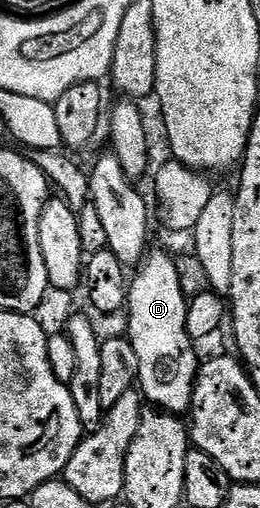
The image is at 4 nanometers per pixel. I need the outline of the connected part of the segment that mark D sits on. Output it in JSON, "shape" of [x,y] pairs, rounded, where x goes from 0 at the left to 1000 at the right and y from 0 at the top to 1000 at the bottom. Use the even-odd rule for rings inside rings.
{"shape":[[[577,494],[523,530],[527,545],[496,559],[496,654],[488,667],[535,697],[523,754],[577,797],[623,811],[712,815],[742,801],[742,754],[758,748],[762,679],[719,657],[727,591],[688,563],[677,510],[635,496]]]}

